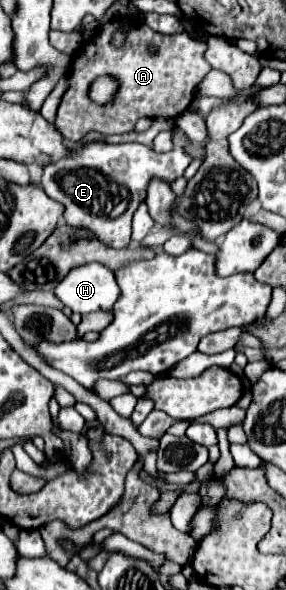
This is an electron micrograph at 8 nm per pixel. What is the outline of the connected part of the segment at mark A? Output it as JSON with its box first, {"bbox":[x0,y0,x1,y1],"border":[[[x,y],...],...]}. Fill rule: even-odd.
{"bbox":[55,19,211,143],"border":[[[111,19],[105,25],[101,25],[97,35],[91,37],[73,55],[69,87],[61,97],[61,107],[57,109],[57,119],[55,119],[59,133],[73,143],[77,143],[89,131],[97,131],[101,135],[133,131],[133,125],[139,117],[155,119],[155,117],[181,115],[191,105],[197,85],[211,71],[211,65],[203,57],[203,53],[207,51],[205,41],[193,39],[187,33],[161,35],[151,27],[147,27],[143,21],[135,23],[135,19],[127,23],[129,29],[123,47],[111,45],[113,33],[119,31],[123,19]],[[149,45],[155,45],[159,53],[153,55],[147,49]],[[101,75],[109,75],[117,79],[119,85],[115,97],[105,105],[97,105],[95,101],[89,99],[91,83]]]}

